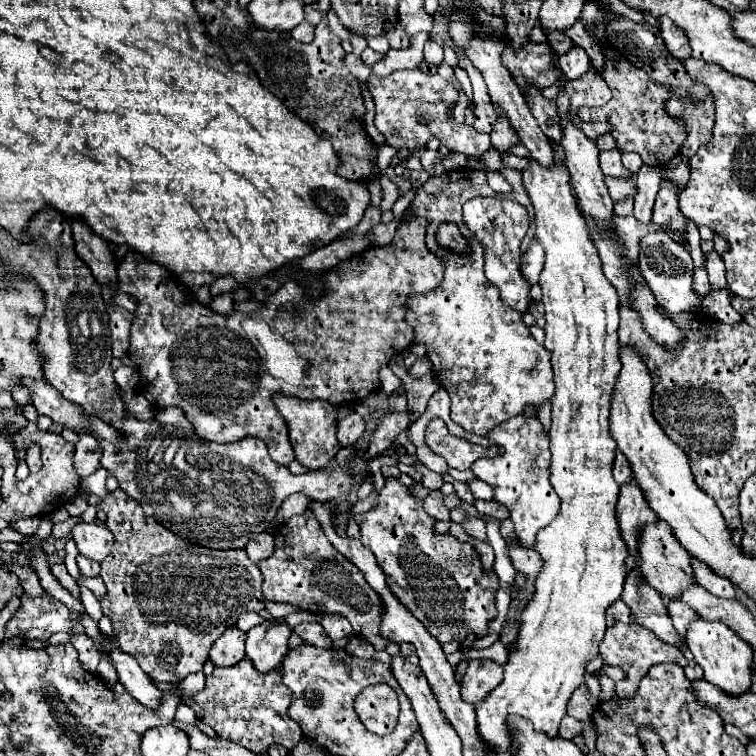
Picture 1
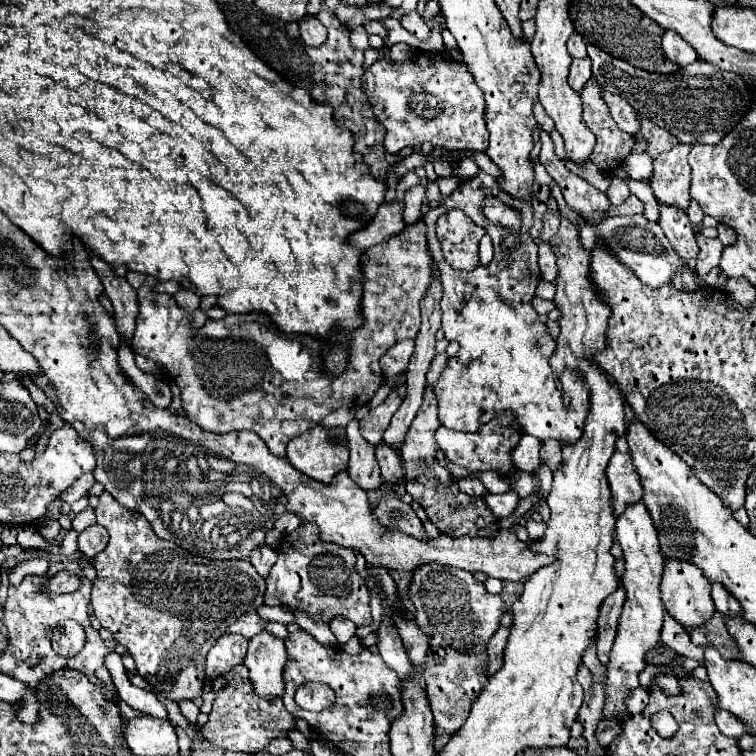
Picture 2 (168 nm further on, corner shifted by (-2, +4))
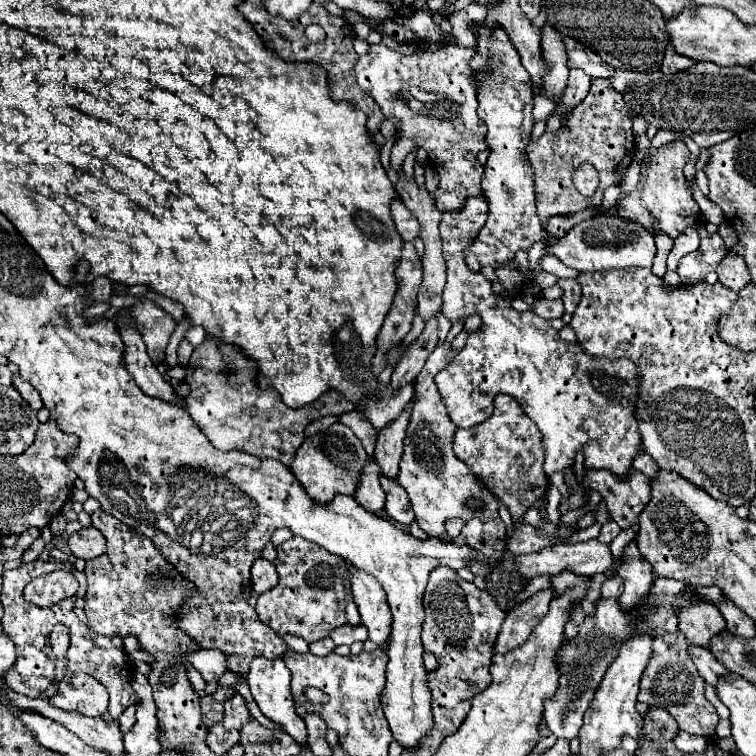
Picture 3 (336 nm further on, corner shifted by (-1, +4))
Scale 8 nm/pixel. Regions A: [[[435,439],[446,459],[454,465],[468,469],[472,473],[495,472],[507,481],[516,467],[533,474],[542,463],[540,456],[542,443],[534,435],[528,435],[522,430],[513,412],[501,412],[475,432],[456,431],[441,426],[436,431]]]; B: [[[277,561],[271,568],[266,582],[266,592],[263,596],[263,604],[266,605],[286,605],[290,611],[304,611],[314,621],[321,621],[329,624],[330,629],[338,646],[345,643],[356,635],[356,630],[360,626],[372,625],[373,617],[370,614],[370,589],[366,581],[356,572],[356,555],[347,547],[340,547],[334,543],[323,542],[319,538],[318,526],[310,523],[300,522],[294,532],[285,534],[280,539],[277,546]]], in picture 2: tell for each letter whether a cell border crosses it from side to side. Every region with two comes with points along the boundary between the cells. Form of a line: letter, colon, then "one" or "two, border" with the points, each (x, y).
A: two, border (525, 433), (511, 450), (516, 466)
B: two, border (329, 624), (339, 615), (349, 619), (358, 626)

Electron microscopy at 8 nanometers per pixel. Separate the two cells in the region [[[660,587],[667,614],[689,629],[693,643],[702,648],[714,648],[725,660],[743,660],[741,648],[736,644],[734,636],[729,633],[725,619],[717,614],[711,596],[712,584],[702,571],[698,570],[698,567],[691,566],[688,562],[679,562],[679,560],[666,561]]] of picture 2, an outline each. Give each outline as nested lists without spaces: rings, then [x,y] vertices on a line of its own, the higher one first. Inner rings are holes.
[[[679,560],[666,561],[661,579],[662,599],[667,614],[674,617],[686,629],[697,629],[706,626],[706,623],[717,614],[714,600],[711,596],[712,584],[706,579],[698,567]]]
[[[715,614],[706,626],[690,629],[689,635],[697,646],[714,648],[725,660],[743,660],[741,648],[729,633],[725,619],[719,614]]]

